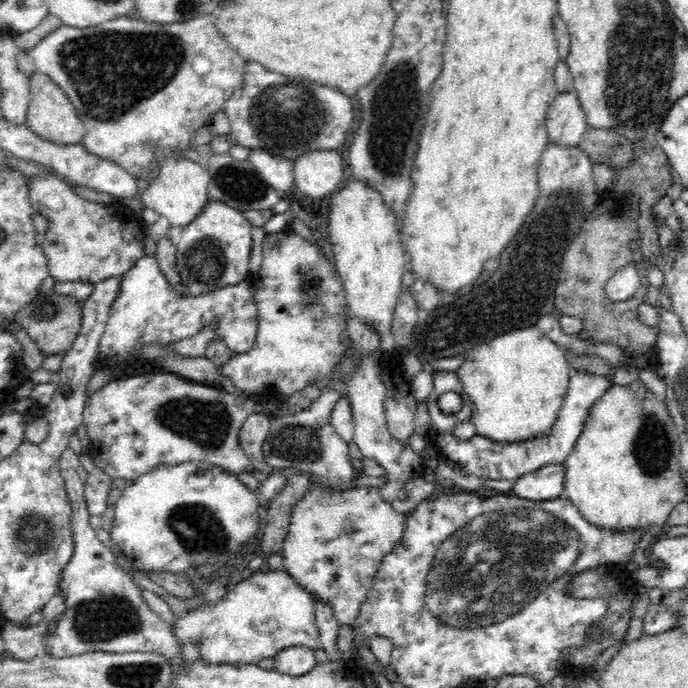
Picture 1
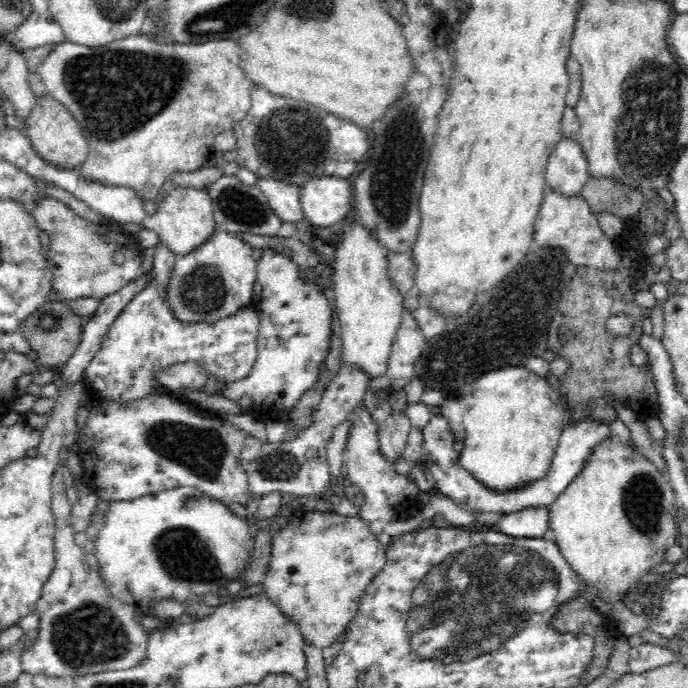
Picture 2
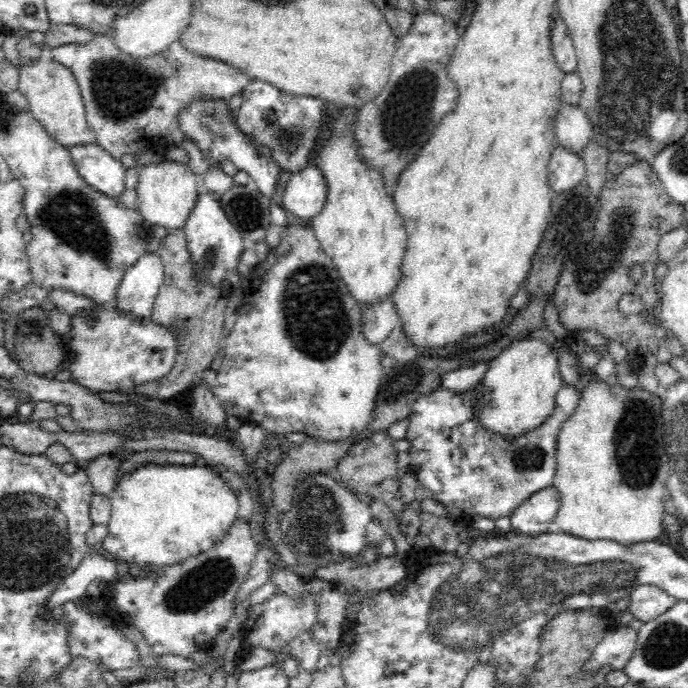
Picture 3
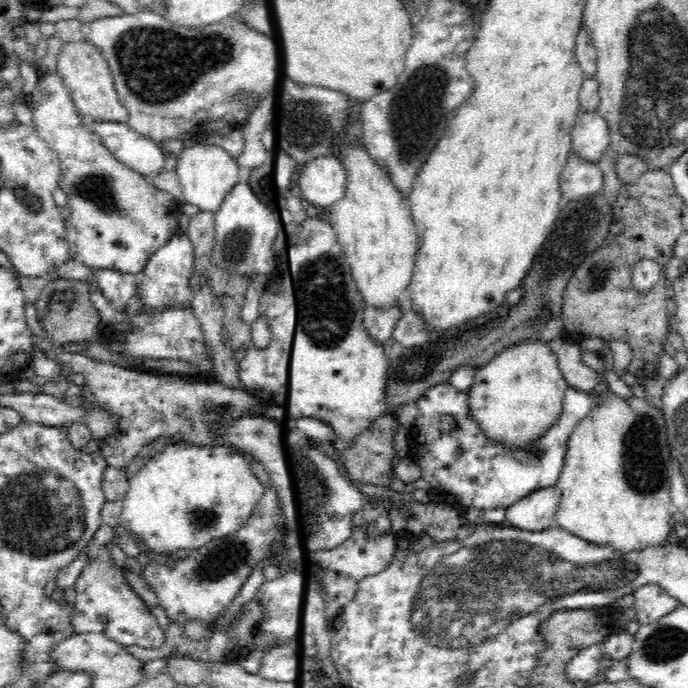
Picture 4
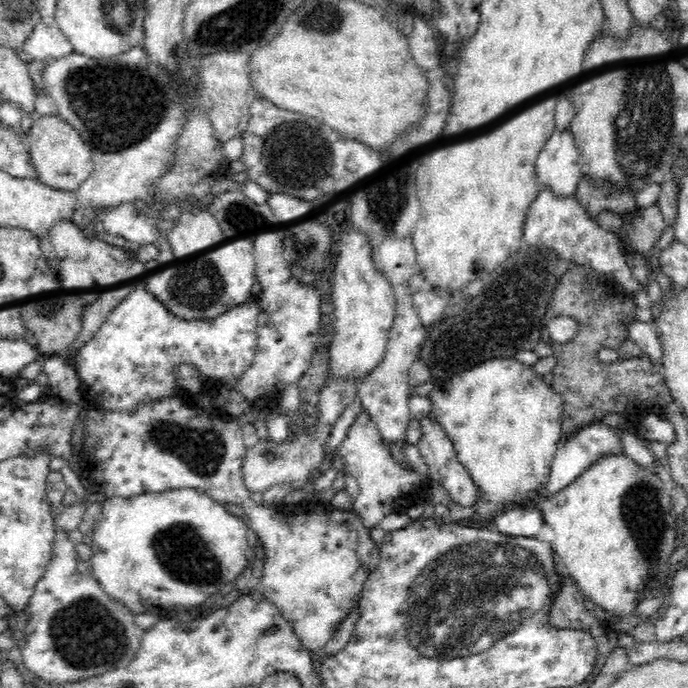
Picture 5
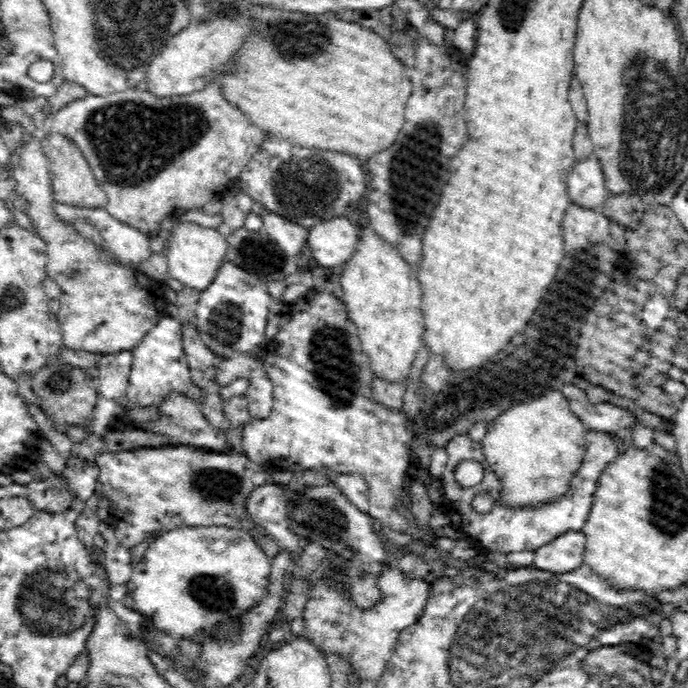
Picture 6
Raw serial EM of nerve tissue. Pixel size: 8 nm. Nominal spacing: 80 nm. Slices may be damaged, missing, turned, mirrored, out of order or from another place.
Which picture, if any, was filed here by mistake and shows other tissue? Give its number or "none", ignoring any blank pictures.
none

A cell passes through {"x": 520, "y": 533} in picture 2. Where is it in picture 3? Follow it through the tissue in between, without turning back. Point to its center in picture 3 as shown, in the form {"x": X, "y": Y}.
{"x": 532, "y": 518}

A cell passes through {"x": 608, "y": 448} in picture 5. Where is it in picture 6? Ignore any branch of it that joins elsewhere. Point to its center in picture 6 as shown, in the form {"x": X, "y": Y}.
{"x": 506, "y": 529}

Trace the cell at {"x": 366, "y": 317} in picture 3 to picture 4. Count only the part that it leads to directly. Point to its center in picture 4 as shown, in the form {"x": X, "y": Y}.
{"x": 379, "y": 325}

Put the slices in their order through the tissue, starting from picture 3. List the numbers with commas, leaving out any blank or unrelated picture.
3, 4, 6, 1, 2, 5

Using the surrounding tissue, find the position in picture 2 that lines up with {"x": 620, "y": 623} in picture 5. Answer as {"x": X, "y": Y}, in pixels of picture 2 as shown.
{"x": 621, "y": 626}

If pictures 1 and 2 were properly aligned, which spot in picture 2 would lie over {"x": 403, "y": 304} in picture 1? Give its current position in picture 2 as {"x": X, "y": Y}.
{"x": 399, "y": 334}

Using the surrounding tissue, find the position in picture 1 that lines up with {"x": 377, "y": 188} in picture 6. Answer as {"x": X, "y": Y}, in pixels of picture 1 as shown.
{"x": 357, "y": 116}

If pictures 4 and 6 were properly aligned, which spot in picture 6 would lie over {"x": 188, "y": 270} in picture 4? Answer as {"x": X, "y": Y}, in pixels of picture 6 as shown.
{"x": 180, "y": 345}

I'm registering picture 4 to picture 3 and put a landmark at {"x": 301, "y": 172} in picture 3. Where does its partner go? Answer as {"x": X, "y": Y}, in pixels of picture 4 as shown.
{"x": 313, "y": 157}

